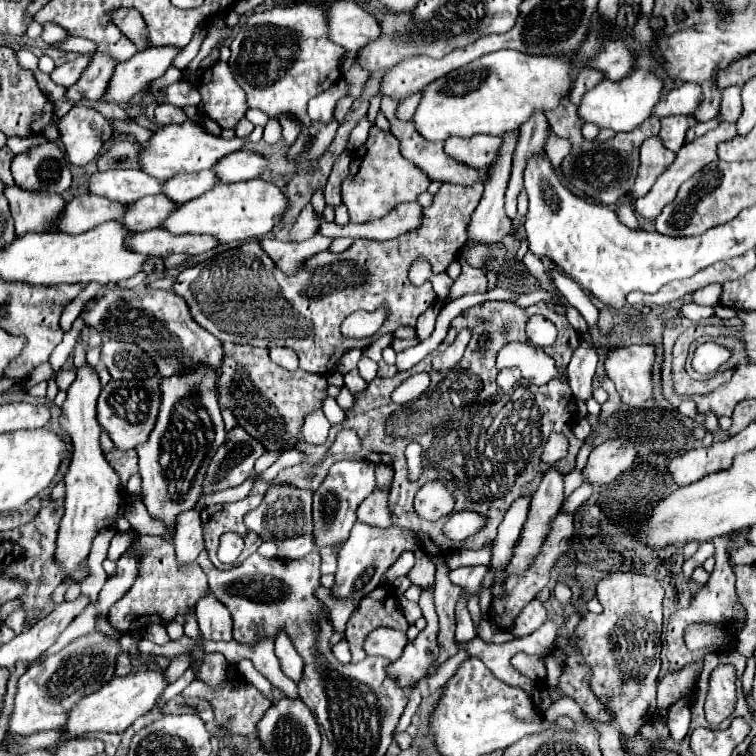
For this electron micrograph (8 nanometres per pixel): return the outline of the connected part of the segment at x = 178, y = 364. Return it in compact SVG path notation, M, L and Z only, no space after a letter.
M114 284L104 286L96 300L90 300L86 312L86 324L100 330L100 334L108 338L122 338L124 342L134 342L142 350L146 350L154 362L158 362L160 376L174 374L178 370L186 370L194 358L206 362L206 366L214 366L220 372L223 358L222 342L212 336L208 330L202 330L196 322L192 322L186 304L178 294L168 290L122 290Z

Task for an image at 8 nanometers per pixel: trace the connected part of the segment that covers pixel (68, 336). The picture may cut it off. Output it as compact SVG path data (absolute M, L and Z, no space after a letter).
M79 316L74 321L71 330L64 334L62 342L56 346L49 358L53 370L60 370L72 354L77 338L84 326L84 320Z

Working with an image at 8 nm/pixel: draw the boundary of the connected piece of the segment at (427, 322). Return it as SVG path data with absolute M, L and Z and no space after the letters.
M436 302L434 306L430 306L430 308L418 318L418 336L420 336L420 340L426 340L426 338L432 334L436 316L438 316L438 312L440 312L442 306L444 306L442 302Z

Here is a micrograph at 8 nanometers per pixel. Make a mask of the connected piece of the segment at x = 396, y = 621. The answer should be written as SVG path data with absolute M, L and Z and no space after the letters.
M388 588L389 595L384 598L376 598L374 594L366 596L356 606L354 614L346 624L346 642L352 652L352 662L360 662L366 658L366 652L362 650L362 642L372 630L380 626L388 626L406 632L410 626L398 608L398 600L392 588Z

